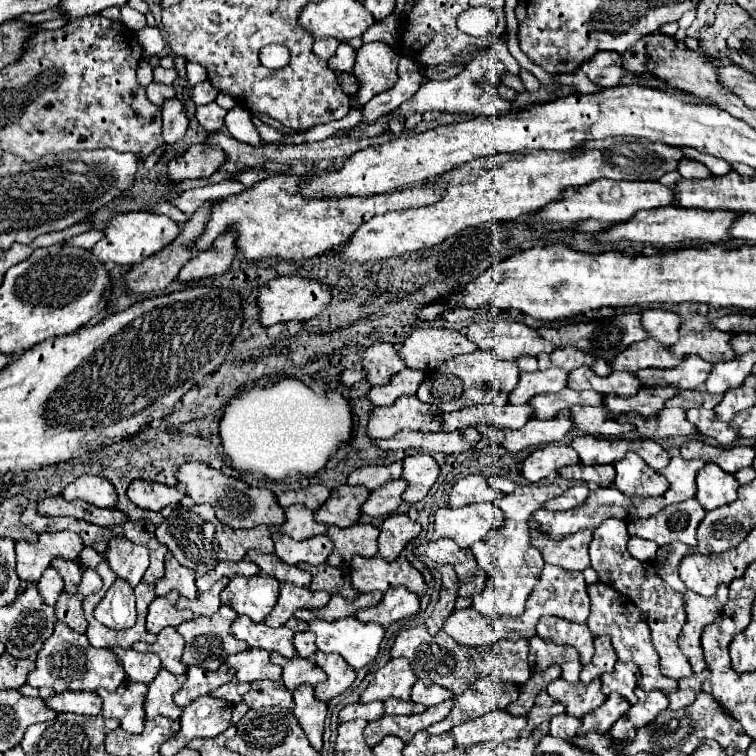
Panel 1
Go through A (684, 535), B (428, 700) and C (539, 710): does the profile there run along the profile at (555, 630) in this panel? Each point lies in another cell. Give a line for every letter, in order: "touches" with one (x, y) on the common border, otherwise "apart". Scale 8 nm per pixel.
A: apart
B: apart
C: apart

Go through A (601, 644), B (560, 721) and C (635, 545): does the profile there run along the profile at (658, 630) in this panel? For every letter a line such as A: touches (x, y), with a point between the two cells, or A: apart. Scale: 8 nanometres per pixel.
A: apart
B: apart
C: touches (632, 555)

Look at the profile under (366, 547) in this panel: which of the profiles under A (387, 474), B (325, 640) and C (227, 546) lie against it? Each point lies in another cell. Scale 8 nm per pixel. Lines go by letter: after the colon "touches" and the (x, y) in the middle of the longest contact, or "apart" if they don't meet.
A: apart
B: apart
C: apart

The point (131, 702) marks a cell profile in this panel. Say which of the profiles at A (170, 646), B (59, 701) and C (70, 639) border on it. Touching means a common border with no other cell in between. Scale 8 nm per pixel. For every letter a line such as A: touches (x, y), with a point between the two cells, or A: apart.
A: apart
B: touches (101, 702)
C: touches (109, 690)

